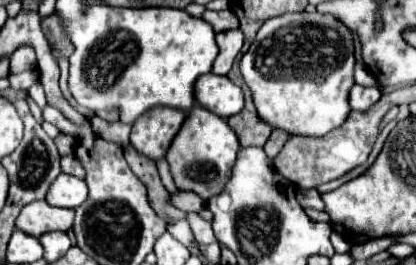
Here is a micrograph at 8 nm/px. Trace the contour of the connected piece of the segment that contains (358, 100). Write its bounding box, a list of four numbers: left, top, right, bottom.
[350,85,380,111]

